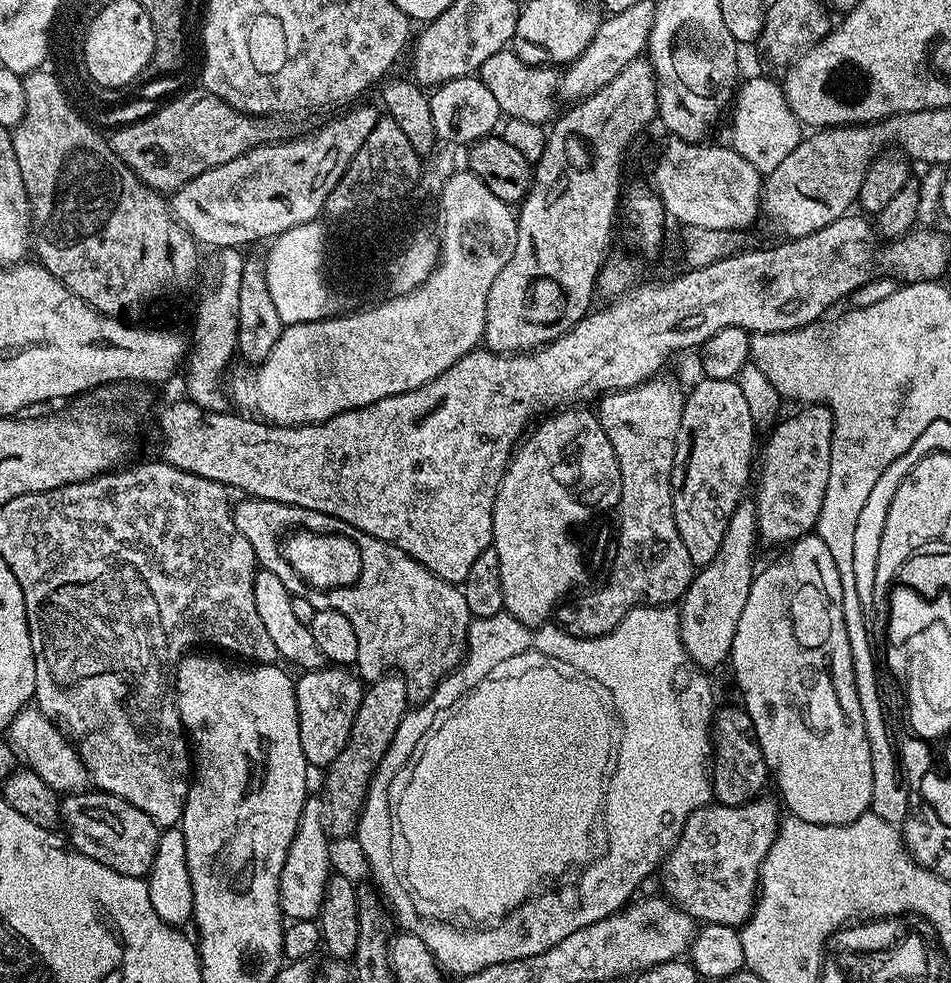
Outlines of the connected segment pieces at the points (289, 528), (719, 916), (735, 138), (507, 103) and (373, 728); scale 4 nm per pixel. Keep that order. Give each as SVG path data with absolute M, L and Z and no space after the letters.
M244 498L241 501L241 504L237 503L232 510L234 526L238 526L242 538L246 538L246 542L250 542L256 555L257 565L261 569L278 574L282 586L286 586L288 592L293 596L307 598L311 604L312 598L316 598L316 596L326 596L326 598L328 596L354 596L354 590L360 586L362 574L364 574L362 546L354 534L344 532L340 536L338 530L318 530L310 524L308 526L298 524L296 518L298 518L299 508L290 507L289 504L255 498Z
M768 794L761 795L749 804L726 806L715 802L694 810L682 830L678 842L671 848L662 863L664 872L663 895L680 907L687 916L704 924L721 924L739 929L756 909L760 886L760 867L780 828L782 808Z
M752 76L749 80L741 79L734 92L732 112L732 140L730 146L761 177L767 178L783 160L792 153L794 146L798 146L802 139L802 125L800 119L790 110L786 102L783 87L776 84L768 76Z
M505 50L486 58L478 75L486 90L494 94L494 99L497 100L500 111L505 117L544 126L557 115L556 102L558 103L561 73L555 67L530 66L522 62L522 58L518 58L515 52Z
M399 674L383 676L381 680L373 680L365 687L364 697L358 706L358 714L354 714L350 742L346 742L342 754L338 754L338 758L334 758L334 762L326 769L328 777L324 780L322 799L324 801L324 827L326 827L329 837L351 837L355 833L356 824L360 821L360 809L364 807L364 796L368 793L368 784L372 781L373 772L375 772L377 764L382 762L383 755L386 754L387 748L394 740L395 732L398 730L399 724L403 722L404 715L409 708L408 687L404 677Z

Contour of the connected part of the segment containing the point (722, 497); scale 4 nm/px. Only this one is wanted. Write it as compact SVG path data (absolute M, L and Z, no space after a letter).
M700 378L700 381L692 388L692 393L687 393L684 401L684 409L682 410L682 422L678 430L678 438L676 439L676 457L674 458L674 466L672 467L672 501L674 502L674 522L678 526L678 534L682 534L682 543L686 545L686 554L690 554L693 565L703 566L708 564L714 558L714 554L718 554L718 546L722 546L722 534L726 534L726 522L730 522L730 514L734 514L734 506L738 506L740 500L745 499L746 492L744 487L748 484L748 478L754 474L754 456L752 460L752 451L757 451L758 440L756 444L756 435L758 429L754 418L750 418L750 406L746 402L746 397L742 395L742 386L738 386L738 382L734 380L710 380Z

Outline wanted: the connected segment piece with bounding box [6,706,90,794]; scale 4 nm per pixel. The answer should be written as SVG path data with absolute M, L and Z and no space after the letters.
M38 707L24 708L14 717L11 726L8 727L6 740L12 745L12 751L17 757L54 791L61 794L75 794L89 787L88 767L84 765L77 745L65 735L55 720L51 720Z

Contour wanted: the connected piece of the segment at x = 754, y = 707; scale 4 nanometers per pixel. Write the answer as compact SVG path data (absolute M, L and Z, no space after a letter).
M819 534L801 536L787 549L781 560L768 564L757 571L752 578L750 598L746 598L746 610L742 610L742 618L738 618L738 630L734 634L730 665L736 671L736 684L744 695L742 707L750 714L750 722L754 722L754 730L758 734L758 742L762 746L762 754L768 763L769 773L774 777L774 788L780 791L779 799L783 807L791 815L806 822L815 824L849 824L854 818L863 816L872 806L872 763L870 762L870 742L866 734L866 722L862 718L862 702L858 702L854 662L850 654L850 638L846 634L846 618L842 602L842 578L838 578L838 566L834 562L834 554L822 542Z

